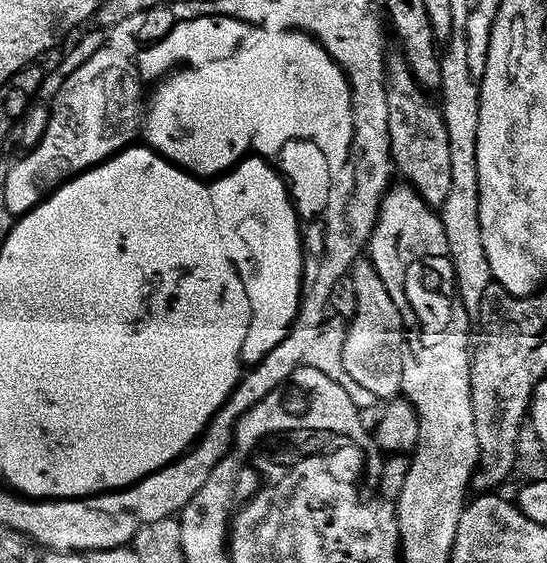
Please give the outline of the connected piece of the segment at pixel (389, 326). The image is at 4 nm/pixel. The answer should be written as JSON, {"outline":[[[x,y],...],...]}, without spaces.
{"outline":[[[359,260],[353,265],[351,282],[353,278],[353,294],[357,297],[357,307],[353,310],[353,318],[348,323],[348,335],[345,347],[343,347],[344,373],[355,384],[363,384],[367,392],[371,392],[374,399],[392,400],[402,393],[403,368],[407,357],[407,327],[405,318],[399,312],[399,304],[387,292],[387,284],[379,276],[379,272],[373,267],[372,261]]]}

